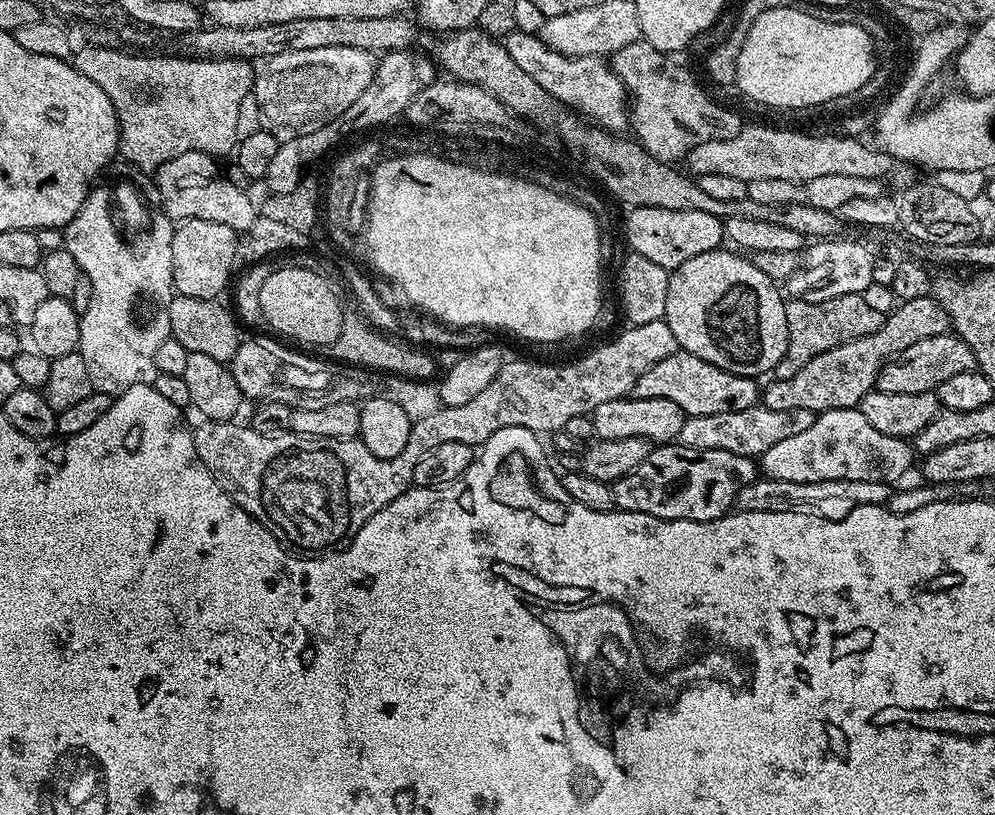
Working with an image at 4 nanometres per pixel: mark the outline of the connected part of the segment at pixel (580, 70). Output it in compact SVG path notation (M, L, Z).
M511 32L502 37L506 54L514 58L514 63L525 74L530 74L546 94L553 100L581 112L593 125L613 134L621 131L620 127L628 124L628 104L624 84L612 71L609 61L598 56L562 56L546 47L531 32Z

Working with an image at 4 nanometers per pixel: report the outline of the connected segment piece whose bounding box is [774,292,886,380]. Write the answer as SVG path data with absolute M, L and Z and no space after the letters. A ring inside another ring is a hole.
M858 292L842 294L838 298L822 302L792 298L785 303L784 309L788 327L788 355L774 369L775 379L778 380L794 378L794 374L798 374L798 370L802 370L810 358L818 358L818 354L826 354L826 350L834 346L874 334L886 319L885 313L871 308L863 294Z

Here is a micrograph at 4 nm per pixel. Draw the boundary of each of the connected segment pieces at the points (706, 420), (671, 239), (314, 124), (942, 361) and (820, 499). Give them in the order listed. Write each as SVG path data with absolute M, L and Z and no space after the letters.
M763 406L746 410L730 410L726 414L698 414L685 416L680 431L679 443L701 452L702 450L730 450L753 458L763 457L770 446L802 434L815 422L817 413L810 410L770 410Z
M633 208L624 220L624 236L628 239L628 248L642 254L642 258L650 258L650 262L669 270L682 266L682 262L690 262L698 254L715 252L726 240L726 224L714 214L705 214L702 210L662 210L661 208Z
M318 46L318 50L290 50L267 57L261 63L264 65L255 69L250 93L251 99L256 99L259 127L283 142L326 126L334 118L338 118L342 110L346 110L346 106L350 106L358 98L358 94L366 90L366 86L370 86L370 82L376 77L377 63L377 57L373 53L358 50L354 46Z
M945 334L934 338L922 338L922 342L914 342L899 356L888 361L876 379L876 388L890 394L922 394L923 392L936 392L946 378L954 378L954 374L966 374L977 371L974 350L966 346L959 336Z
M757 478L751 484L744 484L736 495L735 507L742 512L769 512L782 514L793 510L803 510L823 520L841 520L855 508L867 504L883 505L890 492L889 485L874 482L854 482L853 480L830 480L828 482L782 482L776 478Z

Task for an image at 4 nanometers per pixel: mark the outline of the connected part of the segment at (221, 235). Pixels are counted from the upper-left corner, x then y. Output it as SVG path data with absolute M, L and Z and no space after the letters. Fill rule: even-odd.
M186 220L175 225L172 233L172 283L181 296L210 300L233 279L232 267L237 267L236 241L238 234L222 222Z

